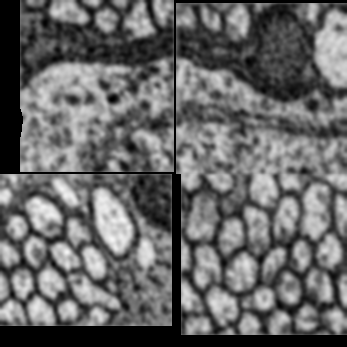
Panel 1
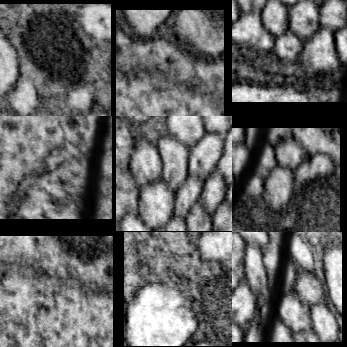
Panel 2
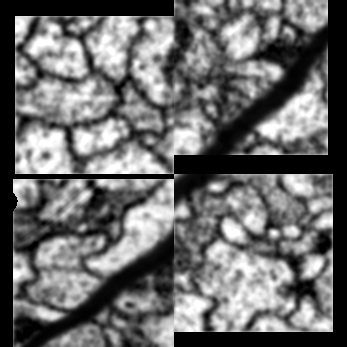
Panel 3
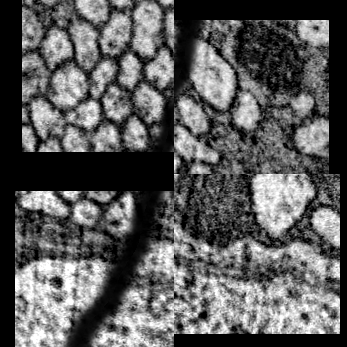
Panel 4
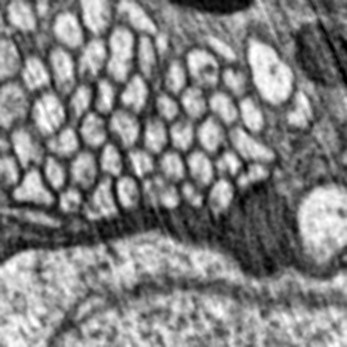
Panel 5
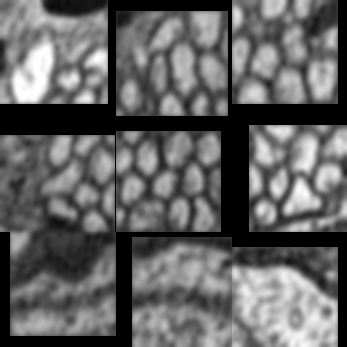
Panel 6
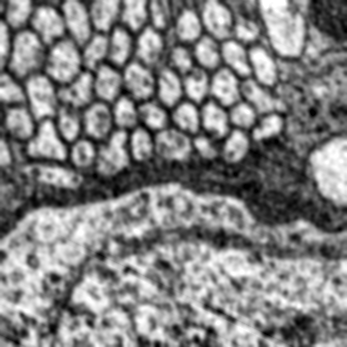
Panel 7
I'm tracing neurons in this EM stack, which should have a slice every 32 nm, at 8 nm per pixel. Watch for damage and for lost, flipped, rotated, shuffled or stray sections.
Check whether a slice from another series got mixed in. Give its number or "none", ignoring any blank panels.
3

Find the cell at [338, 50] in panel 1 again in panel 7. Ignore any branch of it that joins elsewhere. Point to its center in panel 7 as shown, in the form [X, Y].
[343, 173]

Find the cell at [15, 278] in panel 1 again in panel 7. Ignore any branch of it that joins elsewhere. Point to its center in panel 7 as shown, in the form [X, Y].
[196, 86]

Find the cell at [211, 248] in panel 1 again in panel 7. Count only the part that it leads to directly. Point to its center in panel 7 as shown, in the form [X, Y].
[29, 54]

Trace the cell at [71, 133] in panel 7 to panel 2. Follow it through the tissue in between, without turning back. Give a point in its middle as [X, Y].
[274, 18]

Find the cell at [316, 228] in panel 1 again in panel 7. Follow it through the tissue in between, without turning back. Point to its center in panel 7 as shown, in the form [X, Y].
[135, 14]

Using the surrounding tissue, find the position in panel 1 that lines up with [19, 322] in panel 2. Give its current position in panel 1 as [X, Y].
[221, 163]

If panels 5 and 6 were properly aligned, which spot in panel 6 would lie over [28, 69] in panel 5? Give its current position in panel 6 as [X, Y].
[271, 59]

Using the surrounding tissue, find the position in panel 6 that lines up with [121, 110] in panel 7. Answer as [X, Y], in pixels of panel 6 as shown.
[196, 174]

